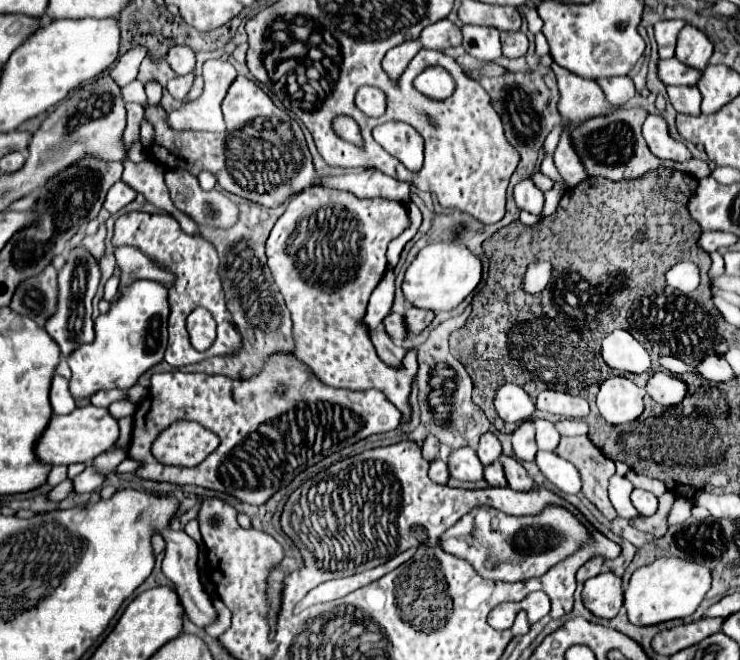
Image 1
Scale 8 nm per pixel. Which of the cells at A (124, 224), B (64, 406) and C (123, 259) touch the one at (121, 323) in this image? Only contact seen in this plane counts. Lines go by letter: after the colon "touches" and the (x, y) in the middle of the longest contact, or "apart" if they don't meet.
A: touches (167, 322)
B: touches (70, 391)
C: touches (146, 280)

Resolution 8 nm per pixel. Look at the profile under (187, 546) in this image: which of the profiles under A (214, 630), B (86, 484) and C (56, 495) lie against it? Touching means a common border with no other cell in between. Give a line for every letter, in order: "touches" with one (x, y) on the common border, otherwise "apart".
A: touches (215, 613)
B: apart
C: apart

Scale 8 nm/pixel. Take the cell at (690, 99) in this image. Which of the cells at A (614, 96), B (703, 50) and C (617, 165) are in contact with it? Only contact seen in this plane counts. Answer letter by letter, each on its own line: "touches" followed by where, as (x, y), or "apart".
A: apart
B: apart
C: apart

